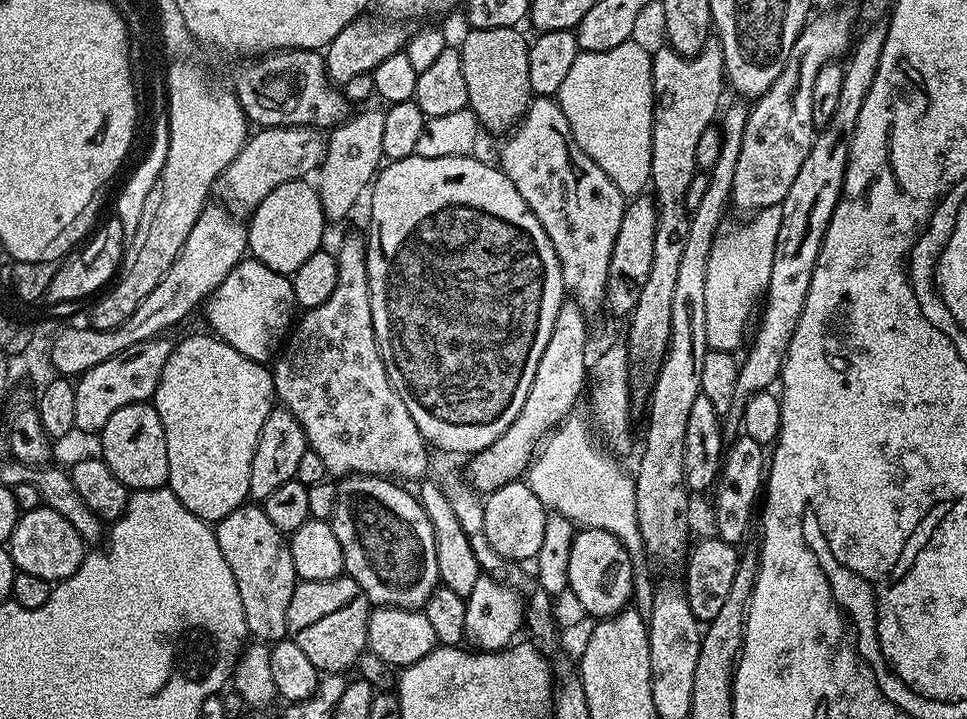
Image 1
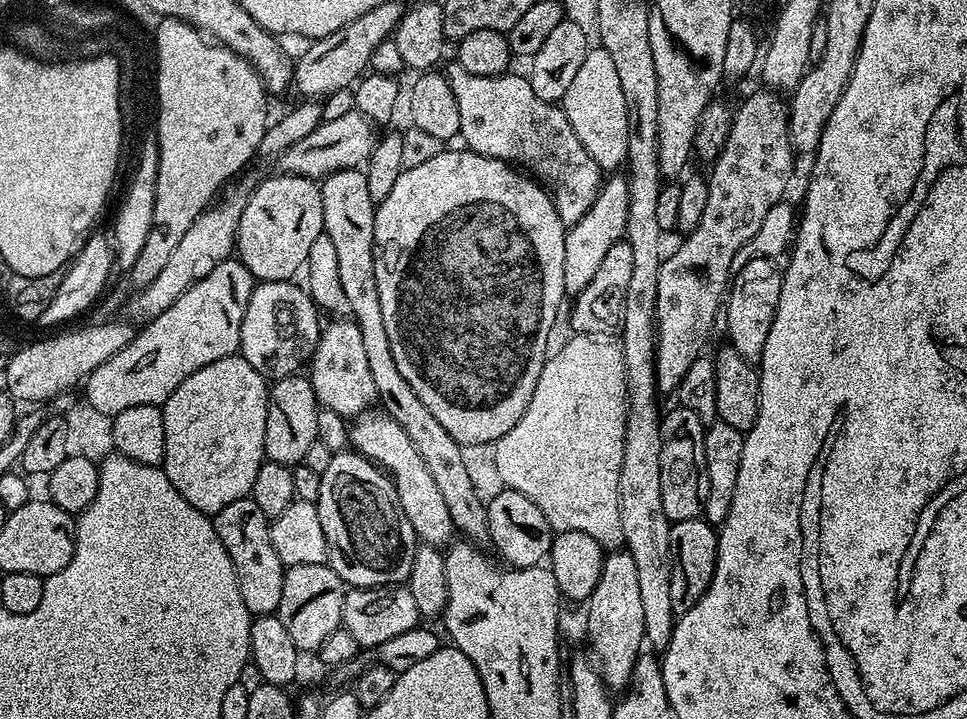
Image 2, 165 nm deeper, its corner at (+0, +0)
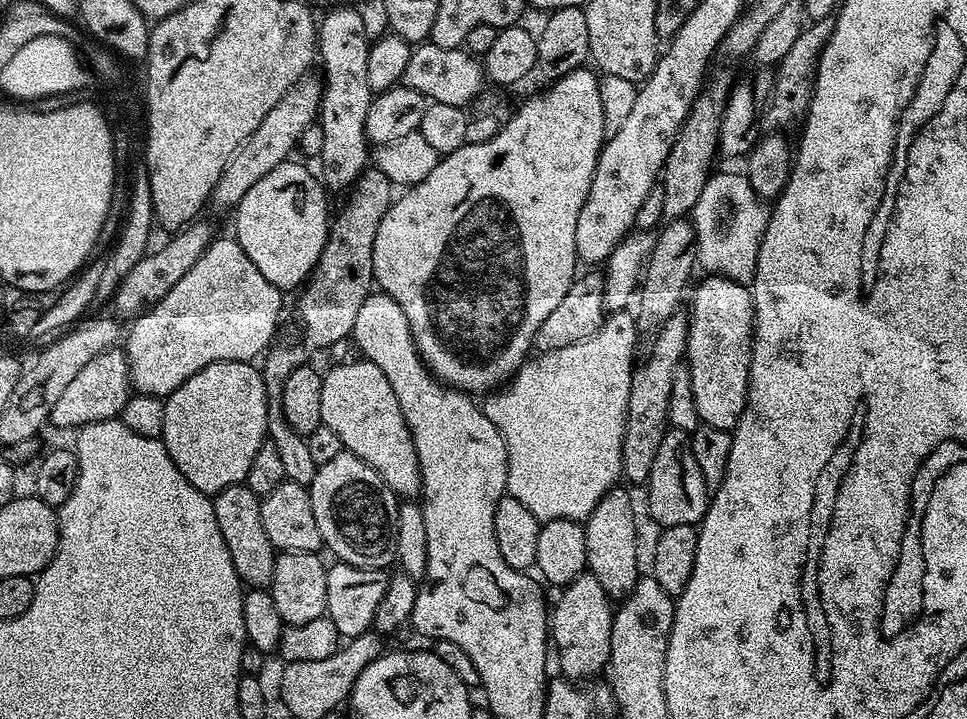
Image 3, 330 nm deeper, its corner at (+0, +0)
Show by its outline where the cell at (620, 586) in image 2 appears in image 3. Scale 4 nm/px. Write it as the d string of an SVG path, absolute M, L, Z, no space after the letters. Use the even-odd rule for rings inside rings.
M623 486L611 488L594 506L588 519L583 521L586 534L587 571L598 578L602 590L610 598L623 598L634 590L642 575L640 552L636 549L636 512L632 509L632 500Z

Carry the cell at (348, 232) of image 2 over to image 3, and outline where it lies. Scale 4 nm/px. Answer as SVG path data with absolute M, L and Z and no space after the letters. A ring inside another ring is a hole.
M338 6L328 11L324 18L321 17L317 29L317 49L324 68L324 92L318 109L318 123L322 126L323 142L318 164L322 170L321 181L331 191L350 188L367 167L370 158L370 142L365 134L366 116L374 95L367 81L370 48L359 9Z

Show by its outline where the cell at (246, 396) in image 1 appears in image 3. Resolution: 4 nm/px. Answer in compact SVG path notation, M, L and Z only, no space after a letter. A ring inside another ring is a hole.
M246 360L214 362L186 378L164 400L162 439L174 466L200 492L215 494L247 481L254 454L266 443L268 399L260 368Z

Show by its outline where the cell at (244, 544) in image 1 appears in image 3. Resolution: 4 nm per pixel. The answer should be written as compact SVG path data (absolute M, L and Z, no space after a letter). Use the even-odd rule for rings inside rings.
M247 483L235 484L226 490L217 492L212 500L214 514L218 518L218 530L226 542L226 550L234 562L234 570L238 574L241 585L247 586L249 589L267 589L271 585L274 562L278 555L270 538L266 538L266 532L262 530L260 502L261 497L255 496Z

